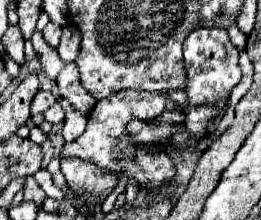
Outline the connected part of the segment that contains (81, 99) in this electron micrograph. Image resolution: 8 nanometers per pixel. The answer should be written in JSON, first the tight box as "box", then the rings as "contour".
{"box":[56,62,96,116],"contour":[[[66,62],[64,68],[60,70],[60,74],[56,76],[56,86],[58,86],[58,94],[60,98],[66,98],[78,112],[82,112],[84,116],[90,114],[90,110],[94,108],[96,100],[80,86],[78,80],[78,68],[74,62]]]}

